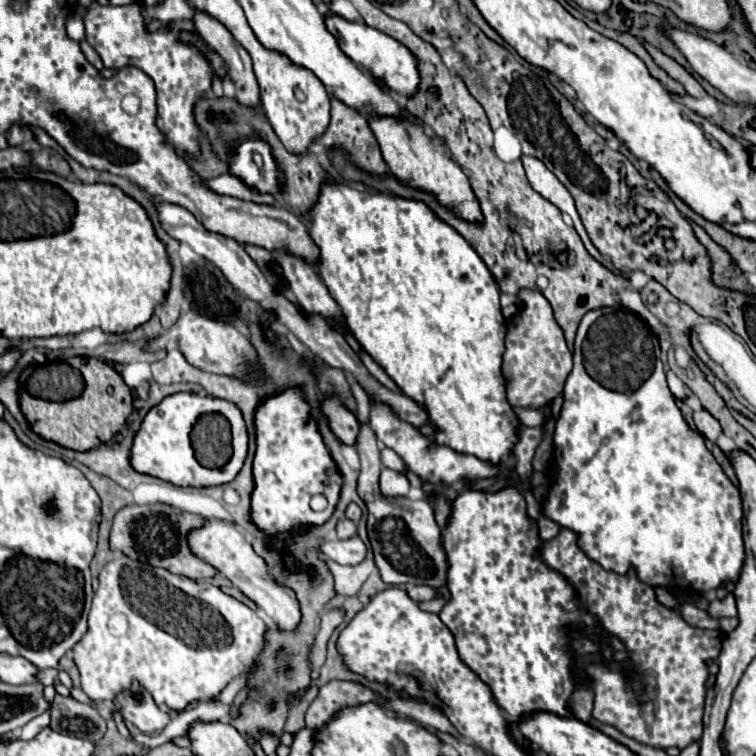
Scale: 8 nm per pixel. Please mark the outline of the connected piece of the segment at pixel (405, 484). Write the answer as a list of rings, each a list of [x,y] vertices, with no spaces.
[[[384,468],[380,474],[380,490],[384,496],[406,496],[410,488],[410,482],[406,474]]]

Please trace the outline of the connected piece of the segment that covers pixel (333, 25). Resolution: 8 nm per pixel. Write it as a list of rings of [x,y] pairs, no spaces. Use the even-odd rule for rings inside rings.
[[[326,16],[326,26],[330,34],[336,38],[340,50],[344,50],[344,54],[348,54],[348,58],[352,58],[352,62],[356,62],[360,68],[368,70],[388,90],[406,98],[412,98],[412,94],[416,94],[420,86],[420,70],[416,66],[416,56],[404,44],[396,42],[394,38],[380,30],[372,30],[366,24],[348,22],[338,16]]]

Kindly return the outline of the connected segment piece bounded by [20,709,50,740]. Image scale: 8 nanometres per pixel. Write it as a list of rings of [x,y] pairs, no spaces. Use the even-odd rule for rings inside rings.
[[[50,709],[26,724],[21,731],[20,739],[31,740],[50,724]]]

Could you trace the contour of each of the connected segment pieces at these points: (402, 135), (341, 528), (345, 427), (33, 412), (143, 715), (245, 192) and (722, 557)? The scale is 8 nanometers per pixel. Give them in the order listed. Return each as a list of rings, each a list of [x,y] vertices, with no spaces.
[[[368,118],[368,124],[380,142],[380,150],[390,172],[402,184],[432,194],[436,202],[440,202],[440,206],[456,214],[456,218],[464,218],[464,222],[484,222],[480,204],[472,194],[468,178],[452,160],[452,154],[438,136],[434,136],[430,130],[426,132],[426,128],[422,124],[416,124],[412,118],[404,122],[398,122],[394,118]]]
[[[342,518],[342,520],[338,522],[338,526],[336,526],[336,532],[338,532],[338,538],[340,538],[340,540],[348,540],[348,538],[356,536],[356,526],[354,526],[354,522],[350,522],[348,518]]]
[[[338,398],[326,400],[322,404],[322,412],[328,416],[330,428],[338,436],[338,440],[348,446],[354,446],[360,434],[360,422],[356,420],[356,416],[350,410],[346,410]]]
[[[68,358],[72,368],[78,368],[86,380],[86,388],[82,396],[68,402],[48,402],[28,394],[28,390],[20,392],[20,408],[26,414],[32,430],[46,440],[52,440],[70,450],[94,450],[100,442],[110,442],[124,426],[128,416],[134,412],[132,390],[126,386],[122,376],[106,362],[98,358]]]
[[[134,682],[132,690],[122,690],[116,694],[112,704],[126,722],[132,722],[144,734],[160,732],[170,722],[170,716],[156,706],[152,694],[148,694],[148,690],[144,690],[138,682]]]
[[[222,174],[214,180],[208,180],[208,186],[218,194],[234,196],[234,198],[240,198],[240,200],[252,200],[252,202],[258,202],[258,204],[274,204],[276,202],[274,196],[258,194],[258,192],[246,188],[236,176],[230,176],[230,174]]]
[[[602,308],[588,312],[576,334],[574,342],[574,368],[566,378],[564,384],[564,404],[560,410],[560,416],[556,420],[554,428],[554,482],[550,486],[550,492],[544,502],[544,516],[550,520],[558,522],[564,528],[570,528],[572,532],[578,534],[578,546],[592,558],[596,560],[602,568],[616,572],[620,576],[628,574],[628,570],[636,570],[636,576],[652,586],[664,586],[668,590],[674,590],[674,594],[688,596],[688,594],[698,594],[702,596],[708,590],[716,590],[726,582],[738,582],[740,570],[744,566],[744,542],[742,542],[742,506],[740,506],[740,492],[734,488],[734,484],[728,480],[728,476],[722,472],[720,464],[714,460],[710,450],[704,444],[704,438],[694,432],[680,408],[676,406],[676,400],[672,392],[668,390],[666,384],[666,374],[664,374],[664,364],[660,360],[660,346],[656,336],[652,334],[650,326],[646,320],[642,320],[638,314],[626,310],[626,308]]]

